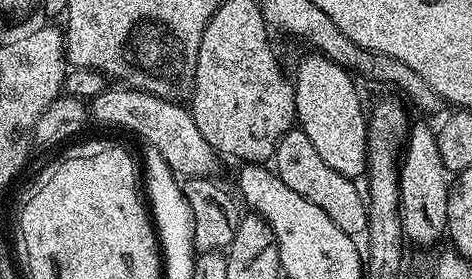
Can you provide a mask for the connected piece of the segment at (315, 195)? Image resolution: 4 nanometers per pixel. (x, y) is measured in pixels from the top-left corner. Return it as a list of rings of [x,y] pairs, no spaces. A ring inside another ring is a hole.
[[[291,127],[283,135],[272,158],[272,169],[285,185],[296,191],[296,195],[304,195],[308,203],[316,203],[316,207],[320,207],[320,211],[324,211],[324,215],[328,215],[328,219],[340,227],[340,231],[355,239],[365,234],[370,210],[363,190],[359,186],[357,189],[354,186],[357,184],[351,178],[328,167],[328,163],[320,159],[316,147],[312,147],[312,139],[308,139],[302,129]]]

